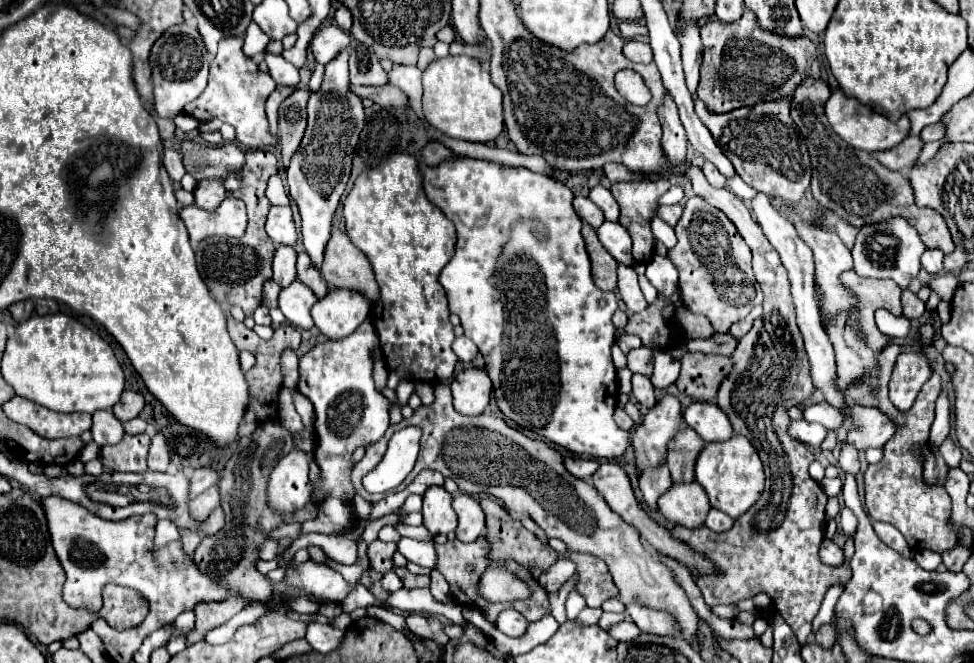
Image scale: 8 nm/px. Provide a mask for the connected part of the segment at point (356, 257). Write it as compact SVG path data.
M339 229L331 231L331 239L325 247L325 257L321 263L321 273L333 287L365 289L371 303L379 299L379 289L367 255L351 243L347 233Z

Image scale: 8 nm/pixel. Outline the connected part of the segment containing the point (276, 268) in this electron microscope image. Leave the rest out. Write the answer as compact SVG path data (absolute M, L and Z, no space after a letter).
M277 247L275 259L273 259L273 281L279 283L281 287L287 287L295 281L297 277L295 259L297 259L297 253L293 247Z

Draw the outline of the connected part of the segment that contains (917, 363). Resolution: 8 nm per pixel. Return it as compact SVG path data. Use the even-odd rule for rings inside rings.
M921 323L917 351L901 353L895 361L893 377L889 381L889 399L899 411L907 411L915 403L923 383L933 373L933 365L929 357L925 357L925 347L931 345L933 335L935 327L931 323Z

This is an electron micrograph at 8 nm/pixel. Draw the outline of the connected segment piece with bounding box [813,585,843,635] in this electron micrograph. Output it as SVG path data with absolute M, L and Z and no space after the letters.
M835 585L833 589L829 589L829 593L827 593L825 599L823 599L823 605L821 605L817 617L813 619L813 635L817 633L817 629L819 629L821 625L831 623L831 619L833 619L833 605L837 603L837 601L835 601L837 595L841 595L841 593L843 593L843 587L839 587L839 585Z

